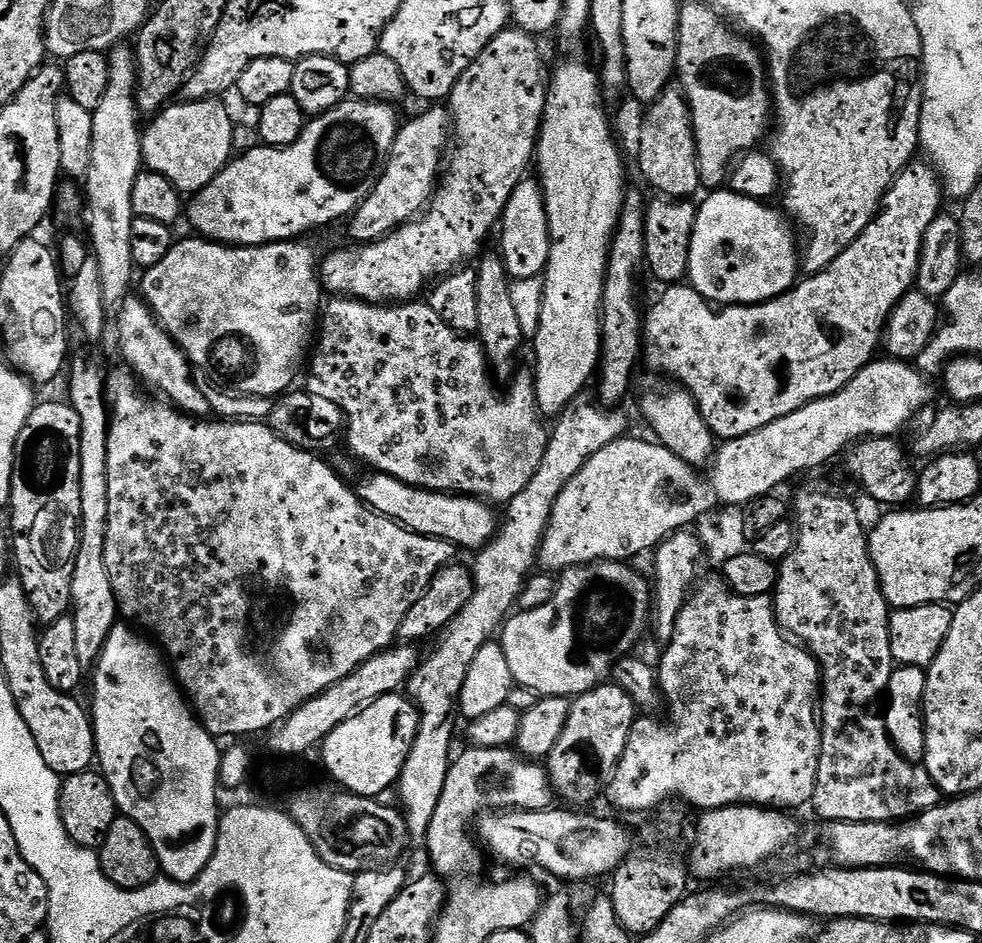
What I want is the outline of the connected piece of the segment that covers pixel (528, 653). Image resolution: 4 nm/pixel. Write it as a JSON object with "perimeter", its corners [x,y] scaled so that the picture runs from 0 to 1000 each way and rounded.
{"perimeter":[[[608,594],[605,598],[590,598],[584,602],[576,602],[573,607],[569,608],[566,625],[564,626],[564,634],[560,634],[560,638],[556,638],[556,643],[548,643],[539,649],[530,647],[516,654],[515,661],[511,666],[511,674],[513,670],[511,686],[515,694],[515,702],[519,702],[522,722],[529,729],[539,730],[540,732],[549,734],[551,739],[577,738],[579,740],[586,740],[607,729],[608,725],[616,724],[624,716],[626,704],[635,696],[649,690],[648,682],[651,681],[652,673],[656,670],[656,652],[659,649],[661,652],[662,649],[662,634],[660,638],[660,628],[656,625],[656,615],[643,602],[644,600],[643,597],[629,594]]]}

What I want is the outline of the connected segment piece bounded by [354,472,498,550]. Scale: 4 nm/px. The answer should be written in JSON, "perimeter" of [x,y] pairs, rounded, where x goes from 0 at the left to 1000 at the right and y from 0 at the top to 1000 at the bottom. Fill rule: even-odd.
{"perimeter":[[[388,501],[375,504],[360,521],[369,533],[385,545],[402,551],[410,560],[416,560],[431,568],[441,568],[468,581],[488,583],[505,569],[507,543],[498,531],[485,526],[470,526],[462,522],[439,522],[405,511],[405,507]],[[505,542],[505,543],[504,543]],[[468,580],[468,581],[467,581]]]}

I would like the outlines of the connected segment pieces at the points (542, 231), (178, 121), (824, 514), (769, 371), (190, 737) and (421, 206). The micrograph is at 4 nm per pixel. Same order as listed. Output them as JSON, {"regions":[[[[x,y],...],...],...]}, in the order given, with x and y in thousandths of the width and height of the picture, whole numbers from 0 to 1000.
{"regions":[[[[535,189],[519,206],[519,214],[515,214],[513,228],[507,239],[507,250],[509,246],[508,270],[513,273],[513,281],[518,294],[522,298],[544,297],[553,290],[554,283],[560,274],[560,244],[558,243],[558,232],[556,231],[556,218],[554,217],[554,204],[545,190]]],[[[223,105],[175,108],[145,140],[147,174],[150,181],[165,185],[184,206],[207,201],[237,169],[236,123]]],[[[815,522],[809,530],[809,555],[811,558],[811,578],[800,593],[793,595],[792,614],[788,625],[788,639],[790,642],[790,657],[801,673],[810,677],[826,691],[831,701],[835,703],[837,714],[837,733],[833,739],[833,762],[835,766],[835,807],[833,808],[833,829],[829,834],[826,856],[831,857],[833,864],[839,872],[890,872],[902,874],[905,872],[920,872],[932,867],[938,861],[946,861],[959,852],[959,841],[953,830],[947,825],[940,809],[924,806],[910,791],[906,778],[902,774],[898,743],[904,733],[904,724],[908,718],[910,701],[906,689],[906,664],[904,654],[906,642],[896,625],[894,604],[886,592],[884,582],[884,564],[876,552],[876,543],[859,526],[851,522]]],[[[930,172],[924,178],[920,178],[912,191],[904,199],[900,208],[898,224],[884,236],[882,244],[874,248],[874,252],[865,263],[857,265],[849,278],[841,286],[824,292],[823,297],[816,296],[804,310],[797,310],[786,318],[779,318],[776,322],[743,322],[730,329],[722,319],[718,318],[704,300],[685,301],[677,304],[676,310],[664,322],[664,328],[659,328],[654,339],[654,378],[668,394],[684,394],[683,402],[691,405],[701,417],[709,423],[709,429],[713,433],[715,443],[719,443],[719,452],[723,452],[725,461],[730,468],[756,464],[760,460],[768,460],[768,456],[776,456],[776,452],[784,452],[792,443],[800,443],[800,439],[809,439],[809,435],[820,433],[825,426],[841,422],[853,414],[857,414],[871,401],[881,388],[888,385],[890,379],[897,372],[898,362],[904,347],[904,338],[908,336],[908,330],[914,324],[920,314],[926,313],[927,306],[932,302],[937,270],[939,269],[939,257],[943,252],[943,244],[947,244],[947,235],[951,235],[953,229],[958,228],[957,211],[962,211],[963,204],[959,198],[959,192],[948,173]]],[[[119,660],[112,668],[112,672],[106,682],[106,688],[102,691],[102,697],[96,702],[98,708],[98,718],[94,721],[94,751],[92,747],[92,762],[94,766],[94,775],[98,778],[98,801],[100,803],[100,814],[107,827],[110,828],[114,844],[118,847],[119,858],[125,864],[132,866],[149,884],[149,889],[155,895],[155,900],[159,907],[159,913],[163,916],[163,925],[172,933],[178,933],[181,937],[191,937],[195,933],[201,933],[210,923],[214,910],[220,900],[220,885],[224,882],[225,862],[220,861],[220,836],[224,825],[224,806],[226,793],[220,789],[221,782],[215,780],[204,767],[199,754],[193,750],[188,735],[185,733],[182,724],[177,720],[176,714],[169,707],[169,700],[161,690],[160,684],[154,678],[146,679],[142,674],[142,669],[135,668],[129,661]]],[[[440,112],[437,119],[424,123],[406,133],[399,162],[391,183],[381,197],[381,201],[358,226],[358,250],[363,257],[378,257],[396,250],[401,243],[408,242],[429,228],[435,222],[441,204],[446,198],[446,188],[450,182],[448,160],[458,153],[458,119],[452,112]]]]}

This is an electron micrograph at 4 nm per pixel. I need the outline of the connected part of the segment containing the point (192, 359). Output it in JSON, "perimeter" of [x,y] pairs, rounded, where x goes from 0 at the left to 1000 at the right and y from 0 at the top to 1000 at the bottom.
{"perimeter":[[[207,252],[176,258],[161,282],[146,290],[142,309],[159,339],[169,350],[197,391],[209,394],[225,407],[248,420],[284,422],[298,410],[301,398],[309,396],[328,331],[328,302],[324,292],[324,270],[304,253],[283,259],[242,263]]]}

